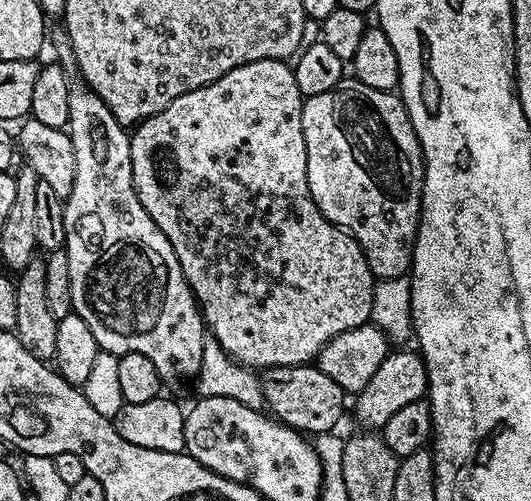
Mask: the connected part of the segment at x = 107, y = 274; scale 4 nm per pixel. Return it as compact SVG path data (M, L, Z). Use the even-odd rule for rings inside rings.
M78 86L70 93L70 123L68 131L76 154L76 176L72 178L72 190L65 196L62 209L64 210L64 234L66 235L64 251L68 258L68 275L72 278L72 311L80 318L84 318L84 322L88 322L98 347L103 353L111 352L111 357L114 358L129 352L144 354L156 365L160 378L167 385L174 384L177 380L193 381L202 365L202 342L204 339L202 313L199 309L198 301L194 299L192 290L184 278L182 267L168 242L168 238L164 238L164 234L158 229L156 222L152 222L152 218L144 210L144 206L136 194L134 175L132 174L132 158L130 157L130 136L127 129L114 117L112 110L108 110L108 106L97 94L91 92L85 86Z

